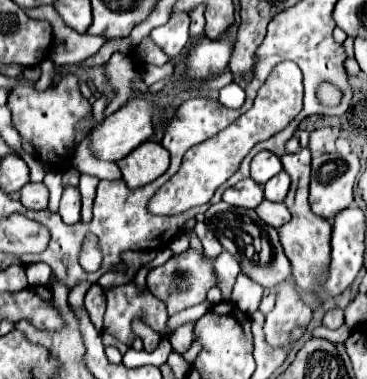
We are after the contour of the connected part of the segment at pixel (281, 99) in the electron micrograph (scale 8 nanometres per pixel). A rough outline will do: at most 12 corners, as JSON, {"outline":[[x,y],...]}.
{"outline":[[283,61],[253,107],[191,147],[151,197],[151,213],[208,203],[257,143],[303,107],[301,71]]}

